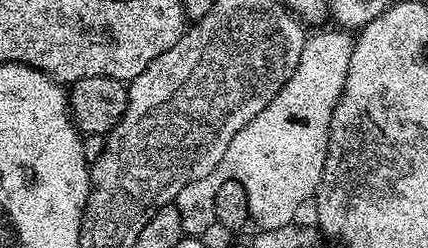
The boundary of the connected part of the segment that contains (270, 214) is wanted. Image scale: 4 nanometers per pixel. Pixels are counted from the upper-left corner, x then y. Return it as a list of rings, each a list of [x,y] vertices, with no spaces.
[[[332,29],[321,30],[318,34],[310,33],[306,37],[303,52],[299,55],[299,64],[287,84],[283,84],[275,100],[271,100],[271,104],[267,104],[267,108],[263,108],[263,112],[259,112],[255,120],[243,124],[243,128],[235,132],[231,144],[227,144],[227,152],[223,152],[225,162],[219,160],[221,170],[217,170],[217,178],[243,184],[243,189],[247,192],[249,217],[253,222],[258,222],[256,225],[260,229],[283,228],[288,222],[294,221],[301,205],[316,195],[321,183],[327,160],[331,116],[345,87],[354,44],[354,39],[344,29]]]

